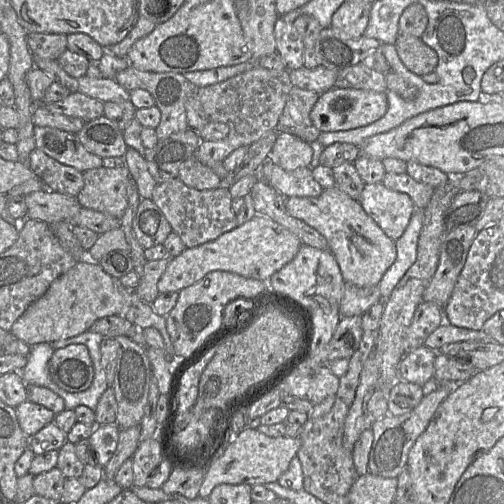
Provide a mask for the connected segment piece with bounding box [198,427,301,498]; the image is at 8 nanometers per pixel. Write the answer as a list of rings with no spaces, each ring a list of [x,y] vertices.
[[[244,427],[238,435],[231,436],[222,453],[207,467],[198,497],[208,498],[212,490],[220,484],[255,486],[277,482],[297,456],[300,446],[300,437],[270,437],[257,428]]]

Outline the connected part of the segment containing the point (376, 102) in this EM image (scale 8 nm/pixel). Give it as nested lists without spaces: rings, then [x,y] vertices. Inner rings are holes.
[[[332,88],[322,93],[310,113],[313,125],[321,132],[336,132],[367,126],[382,118],[388,109],[386,93],[364,89]]]

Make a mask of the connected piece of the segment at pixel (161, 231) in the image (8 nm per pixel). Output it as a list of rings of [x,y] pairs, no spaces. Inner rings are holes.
[[[142,199],[132,223],[137,241],[144,249],[163,244],[172,227],[152,199]]]

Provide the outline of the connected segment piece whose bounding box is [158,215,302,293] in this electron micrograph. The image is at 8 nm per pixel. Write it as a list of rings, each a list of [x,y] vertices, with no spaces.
[[[256,215],[213,241],[185,249],[173,259],[161,276],[158,290],[160,293],[179,292],[212,271],[228,271],[246,278],[268,281],[296,256],[301,246],[300,239],[289,229],[268,216]]]

